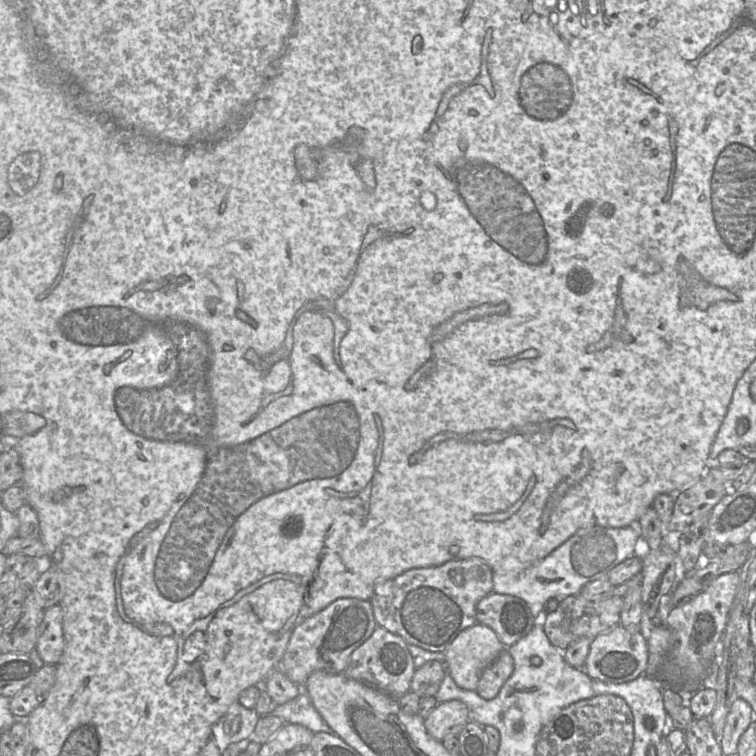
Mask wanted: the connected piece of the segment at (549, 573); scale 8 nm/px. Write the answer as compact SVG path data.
M631 526L582 528L551 554L537 562L520 570L505 573L493 571L493 592L524 600L536 619L549 599L558 598L561 601L568 596L578 595L586 584L606 578L610 570L634 556L638 538L639 535Z

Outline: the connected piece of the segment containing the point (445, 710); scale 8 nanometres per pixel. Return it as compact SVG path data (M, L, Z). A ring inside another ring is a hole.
M460 700L438 703L424 718L424 726L428 734L441 742L448 736L458 736L469 722L469 709Z

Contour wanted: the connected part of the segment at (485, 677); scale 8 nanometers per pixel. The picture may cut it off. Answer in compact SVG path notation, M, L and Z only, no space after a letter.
M505 648L482 672L476 692L486 700L495 698L514 671L514 660Z

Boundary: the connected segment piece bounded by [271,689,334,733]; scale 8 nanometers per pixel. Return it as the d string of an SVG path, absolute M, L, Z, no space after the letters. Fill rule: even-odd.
M303 691L292 700L274 706L271 714L280 717L285 723L300 724L313 733L334 733L314 707L310 697Z

